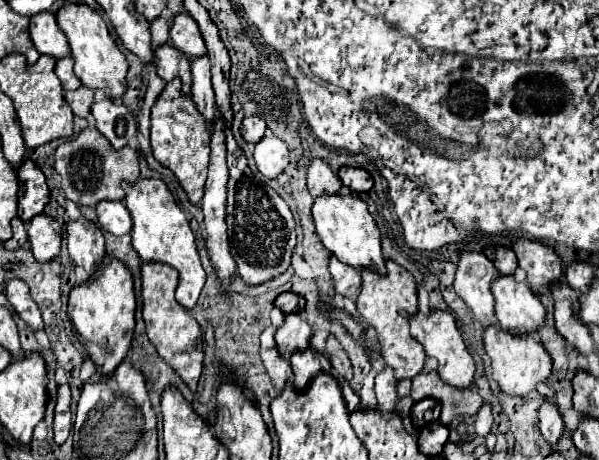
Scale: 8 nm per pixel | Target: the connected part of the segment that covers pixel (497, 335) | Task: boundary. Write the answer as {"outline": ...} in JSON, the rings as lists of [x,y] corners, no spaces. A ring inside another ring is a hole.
{"outline":[[[496,325],[484,329],[484,349],[492,359],[492,375],[498,381],[500,389],[508,395],[528,397],[538,383],[546,381],[552,373],[552,359],[546,353],[544,345],[532,335],[512,335]]]}

